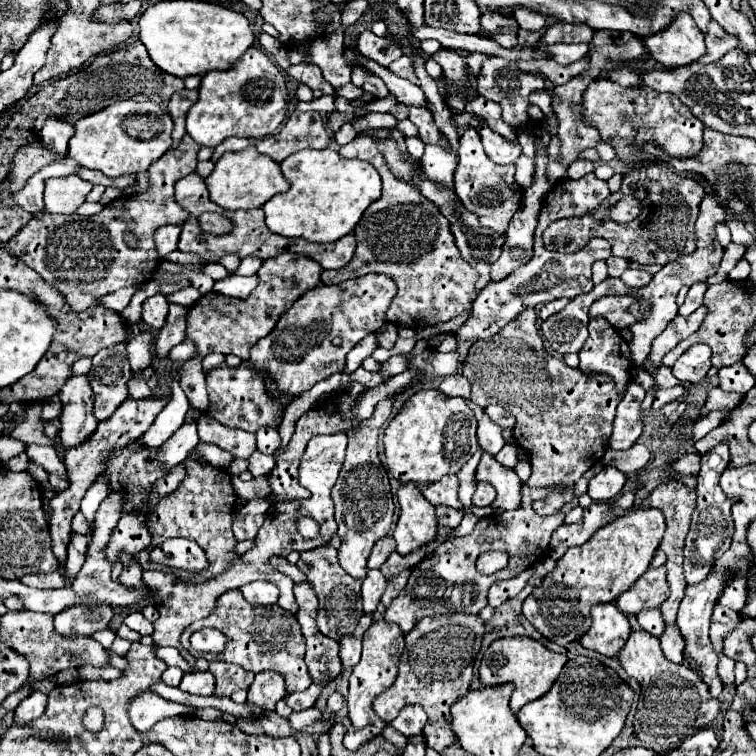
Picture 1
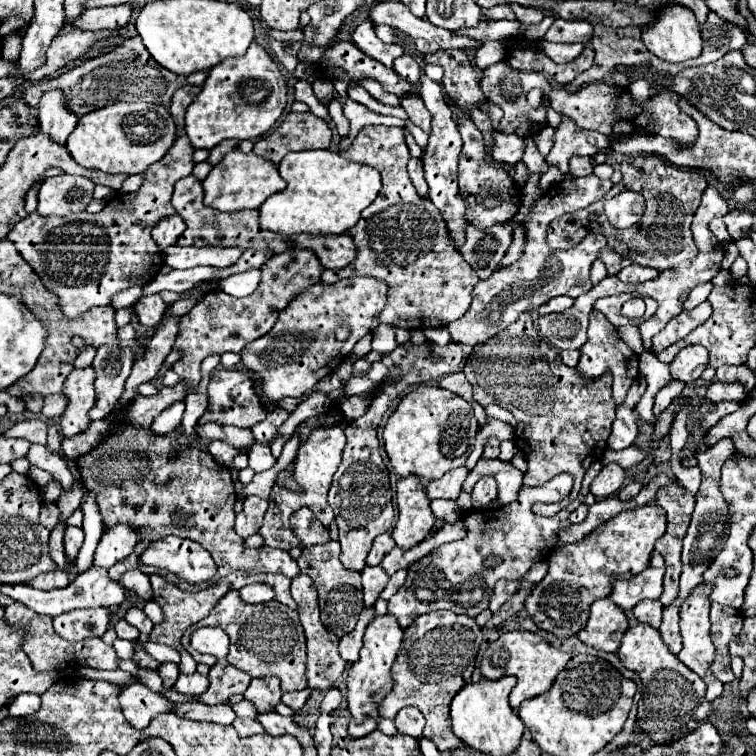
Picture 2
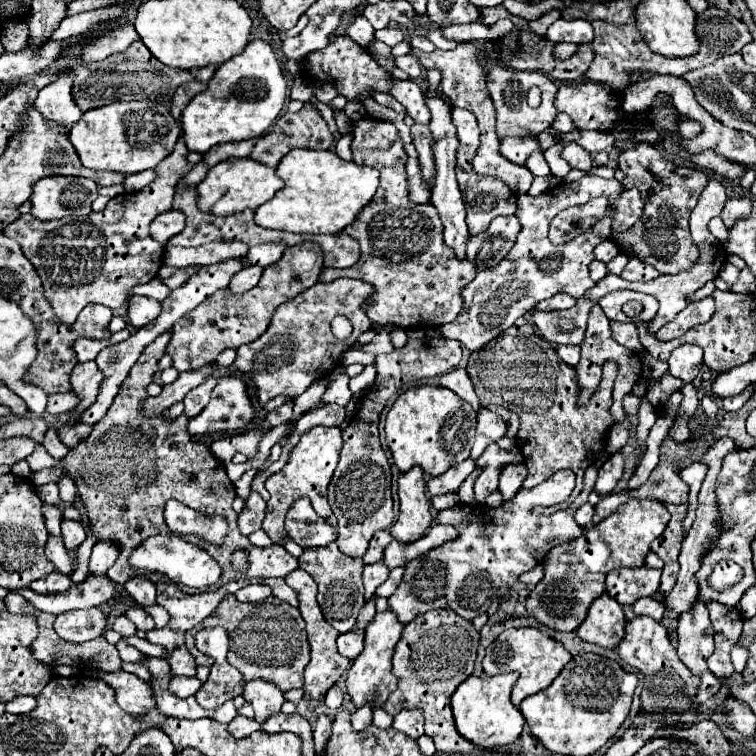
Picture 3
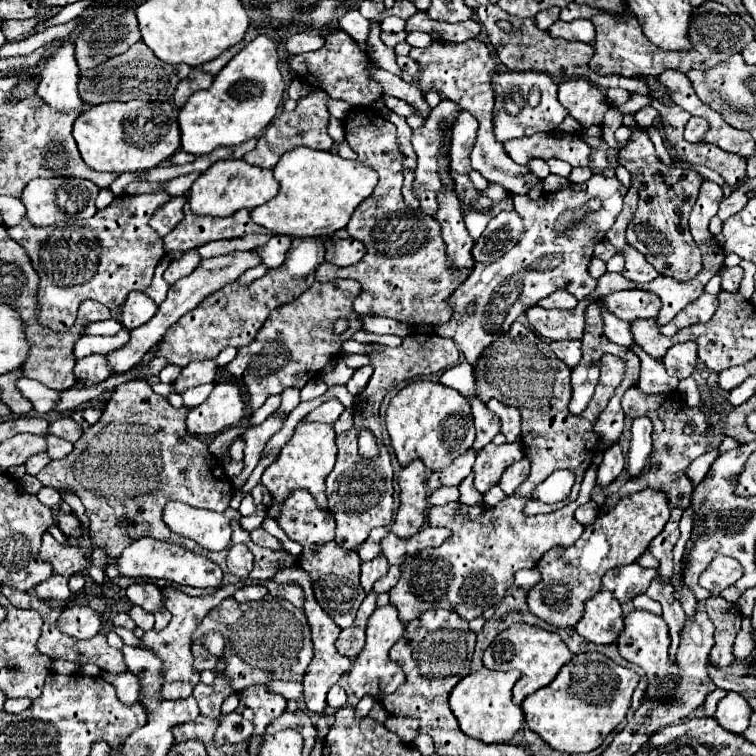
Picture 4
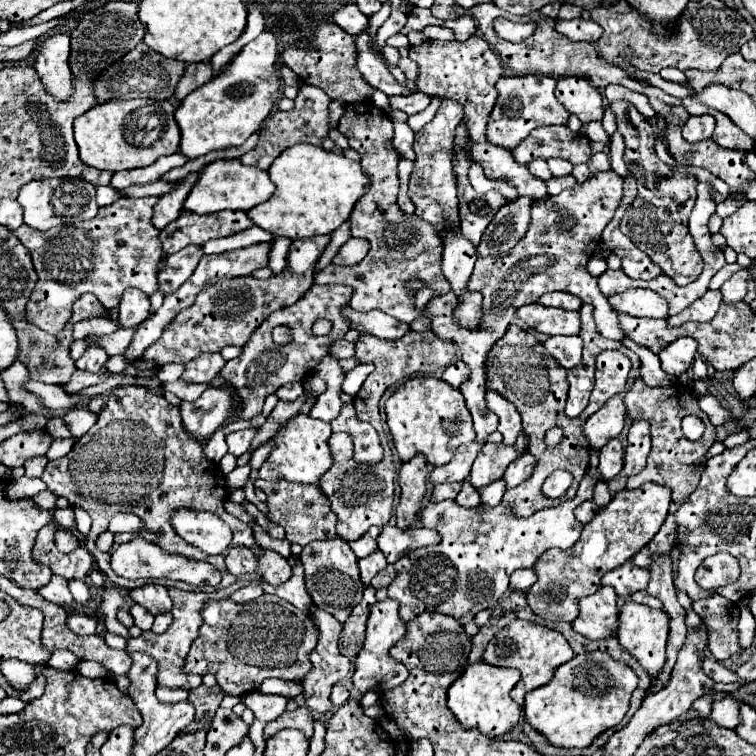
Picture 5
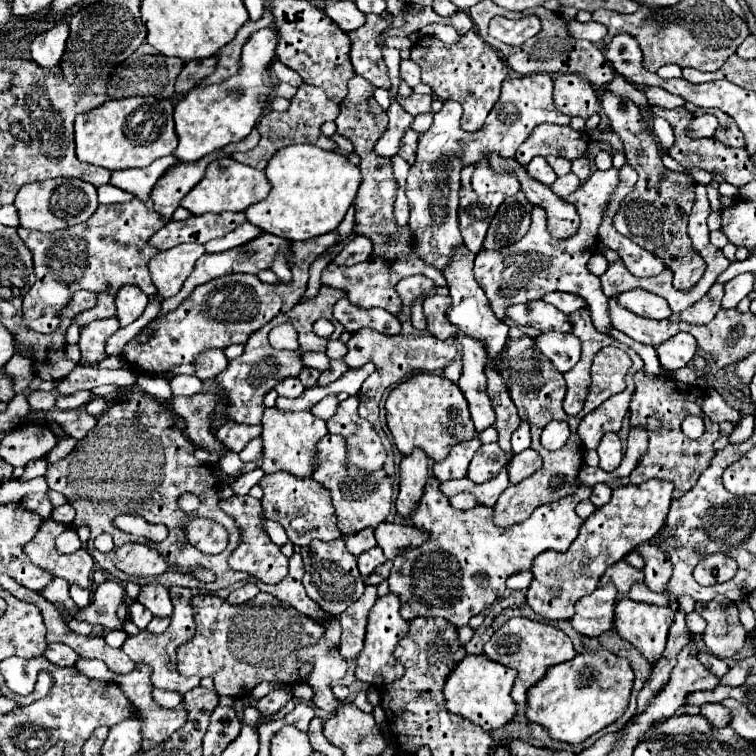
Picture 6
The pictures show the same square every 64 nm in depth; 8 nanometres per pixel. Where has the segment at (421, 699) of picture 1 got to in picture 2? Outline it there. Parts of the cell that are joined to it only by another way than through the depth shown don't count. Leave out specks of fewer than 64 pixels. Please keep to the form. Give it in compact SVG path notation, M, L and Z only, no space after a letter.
M444 610L416 618L414 624L404 630L404 642L392 666L394 688L378 704L378 714L382 718L394 718L400 708L416 706L426 718L424 736L432 740L440 752L452 752L462 746L450 728L450 696L456 696L456 692L470 682L480 644L482 628L466 614Z

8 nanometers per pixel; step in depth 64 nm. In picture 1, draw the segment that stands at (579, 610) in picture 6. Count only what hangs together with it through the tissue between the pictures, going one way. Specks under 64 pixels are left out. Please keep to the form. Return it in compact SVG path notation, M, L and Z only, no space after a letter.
M598 604L592 608L592 626L580 638L580 644L604 656L618 656L630 636L628 618L614 604Z

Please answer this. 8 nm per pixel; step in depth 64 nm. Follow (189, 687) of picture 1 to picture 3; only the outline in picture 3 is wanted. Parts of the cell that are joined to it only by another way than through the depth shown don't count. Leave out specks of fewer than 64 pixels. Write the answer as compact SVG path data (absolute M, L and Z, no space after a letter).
M174 676L170 682L170 692L176 694L178 698L188 698L194 696L200 690L202 682L194 676L194 678L184 678L184 676Z

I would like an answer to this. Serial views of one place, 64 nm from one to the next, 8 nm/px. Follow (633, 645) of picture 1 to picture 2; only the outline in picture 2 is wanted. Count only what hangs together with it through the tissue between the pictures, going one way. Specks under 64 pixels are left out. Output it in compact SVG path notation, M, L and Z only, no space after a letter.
M648 624L630 626L624 634L622 646L618 650L622 664L636 672L642 680L642 698L638 700L638 728L646 734L652 732L690 732L690 722L704 722L712 714L712 702L704 698L706 684L698 674L688 670L676 656L664 648L660 632L648 628Z

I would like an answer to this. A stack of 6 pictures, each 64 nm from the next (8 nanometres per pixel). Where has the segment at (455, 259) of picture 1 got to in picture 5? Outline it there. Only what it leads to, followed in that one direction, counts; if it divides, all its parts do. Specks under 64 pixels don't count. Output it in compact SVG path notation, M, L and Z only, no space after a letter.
M372 102L348 104L344 116L338 122L340 132L348 138L350 148L360 154L362 168L372 176L372 188L362 196L350 216L352 236L366 238L370 242L368 256L356 266L326 266L314 274L316 284L348 284L354 288L350 300L352 310L370 312L382 310L400 322L412 324L416 318L430 318L426 306L416 310L416 290L408 290L408 280L422 280L434 290L434 296L450 292L450 282L442 274L442 250L444 244L436 234L436 228L416 216L406 216L398 206L398 152L390 146L394 136L392 120L386 112Z

